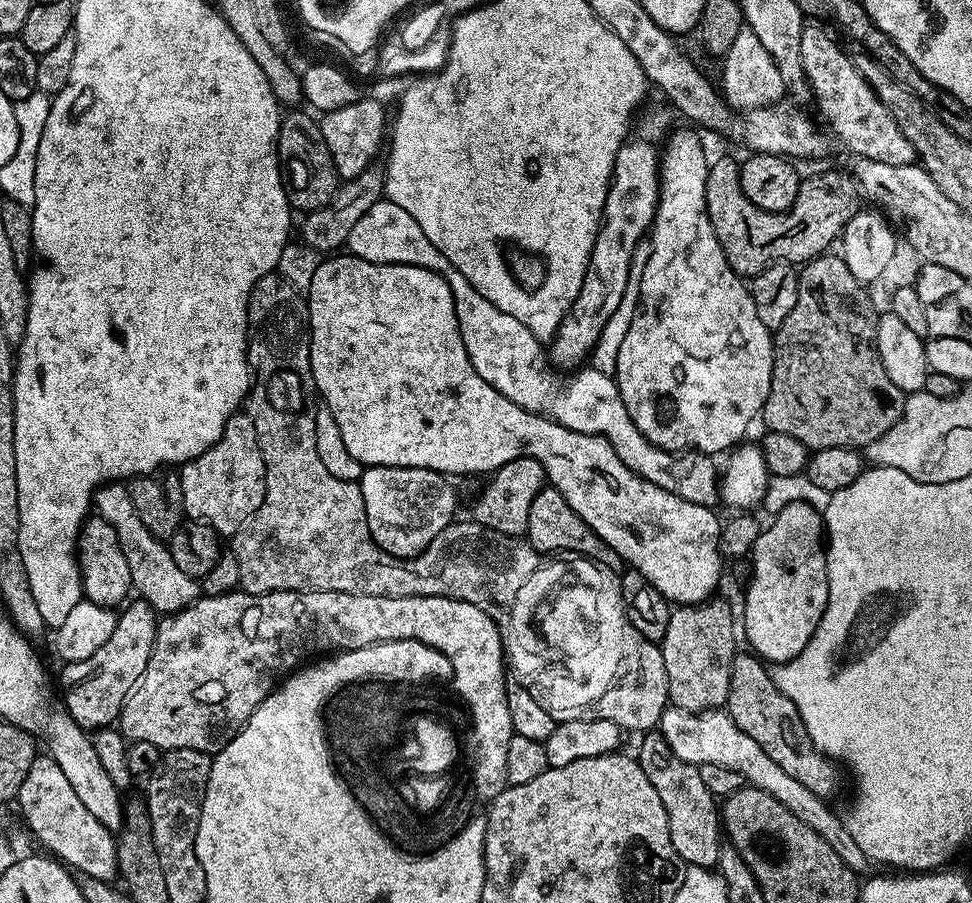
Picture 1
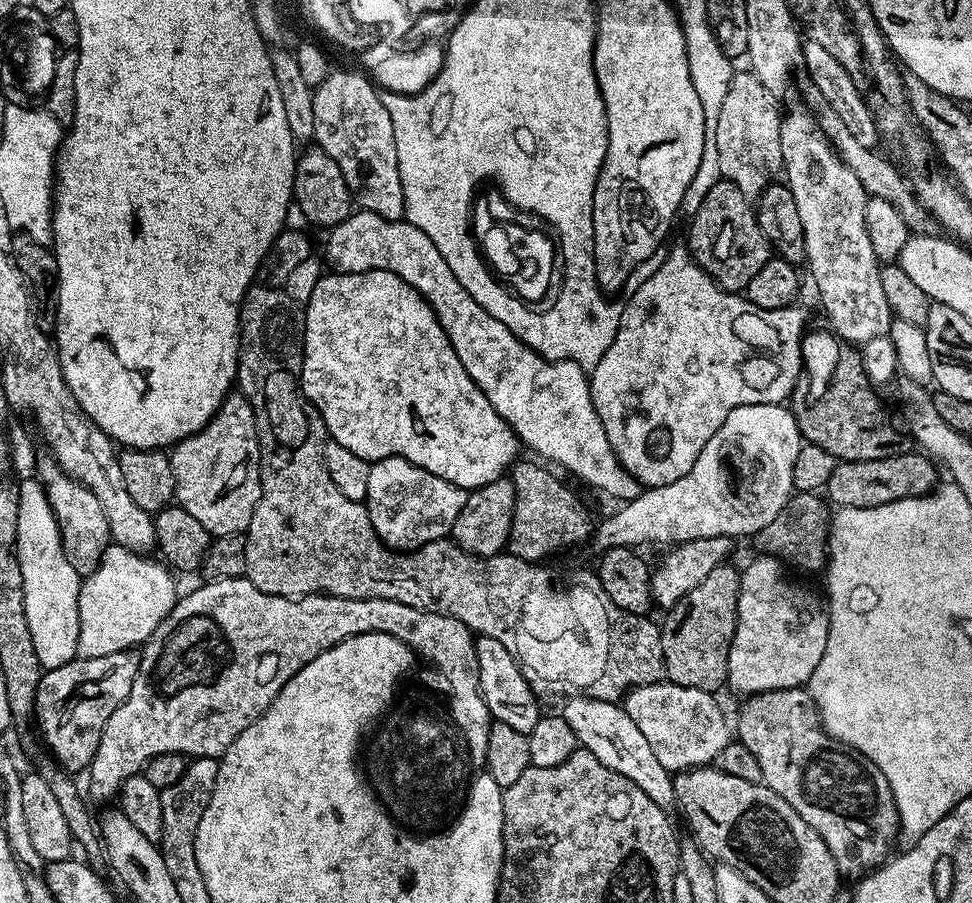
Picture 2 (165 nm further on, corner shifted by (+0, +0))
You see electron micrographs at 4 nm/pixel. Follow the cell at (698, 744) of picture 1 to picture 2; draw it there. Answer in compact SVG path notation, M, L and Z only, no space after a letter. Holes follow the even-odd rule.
M671 682L643 684L633 688L622 701L626 714L642 730L647 744L653 748L658 762L675 774L689 768L703 768L715 761L718 750L733 739L730 720L724 717L717 697L697 688L678 686Z

